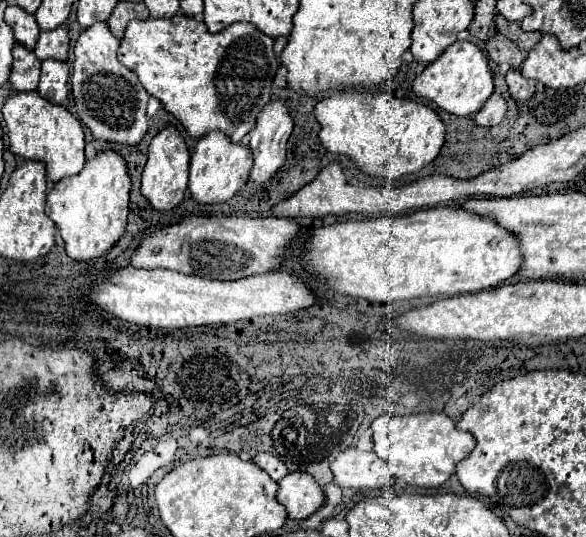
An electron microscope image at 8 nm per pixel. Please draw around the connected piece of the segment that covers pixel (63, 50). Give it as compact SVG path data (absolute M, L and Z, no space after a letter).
M59 25L57 29L51 31L41 31L39 41L35 45L35 55L45 61L45 59L59 59L65 61L69 53L69 29L67 25Z

